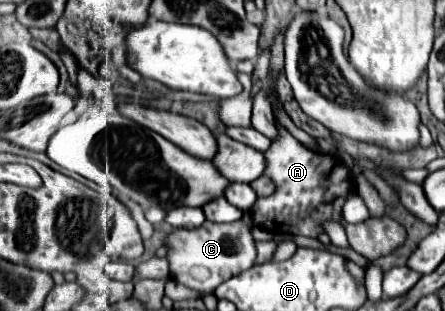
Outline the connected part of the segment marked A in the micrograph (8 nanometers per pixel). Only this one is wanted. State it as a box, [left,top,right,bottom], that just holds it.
[251,119,353,237]

